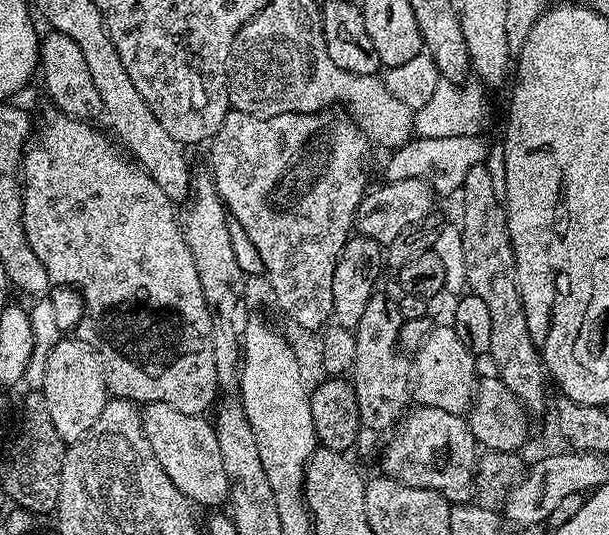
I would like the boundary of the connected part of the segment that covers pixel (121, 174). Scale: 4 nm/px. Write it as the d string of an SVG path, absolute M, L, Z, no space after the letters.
M48 109L41 115L41 132L36 132L31 146L26 150L21 164L21 220L27 237L27 245L35 252L35 257L43 261L43 269L47 269L50 284L74 283L85 298L85 311L93 322L93 342L95 354L101 364L105 376L105 385L110 396L127 399L137 405L147 403L166 403L179 413L204 416L205 410L214 406L219 395L215 357L211 349L211 317L207 309L207 301L203 297L203 285L199 285L199 273L195 273L195 260L191 257L191 249L187 249L187 241L181 232L178 216L173 215L175 204L169 200L162 189L159 189L152 177L142 170L136 162L124 159L113 148L114 140L93 128L92 122L83 119L72 119L70 115L56 109Z

